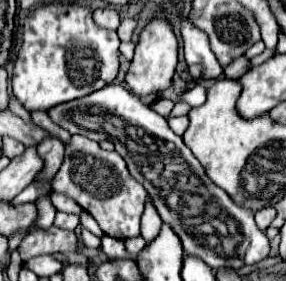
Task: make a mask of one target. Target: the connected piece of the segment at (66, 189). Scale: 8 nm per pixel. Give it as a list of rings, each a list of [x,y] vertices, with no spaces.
[[[73,136],[65,146],[63,170],[55,174],[51,188],[67,194],[83,210],[87,210],[97,220],[103,234],[119,240],[139,236],[139,220],[147,194],[143,186],[129,174],[125,160],[117,152],[107,152],[95,140],[85,136]]]

